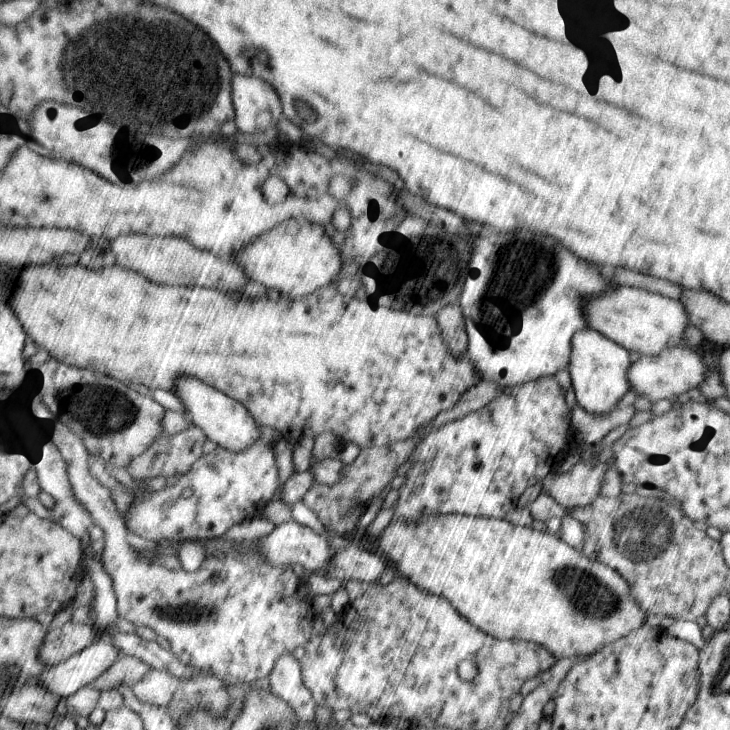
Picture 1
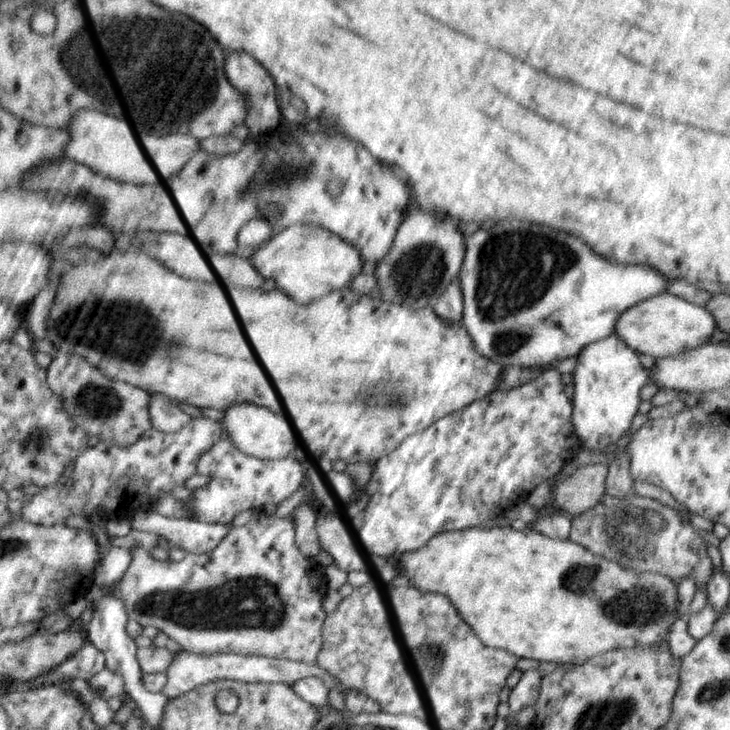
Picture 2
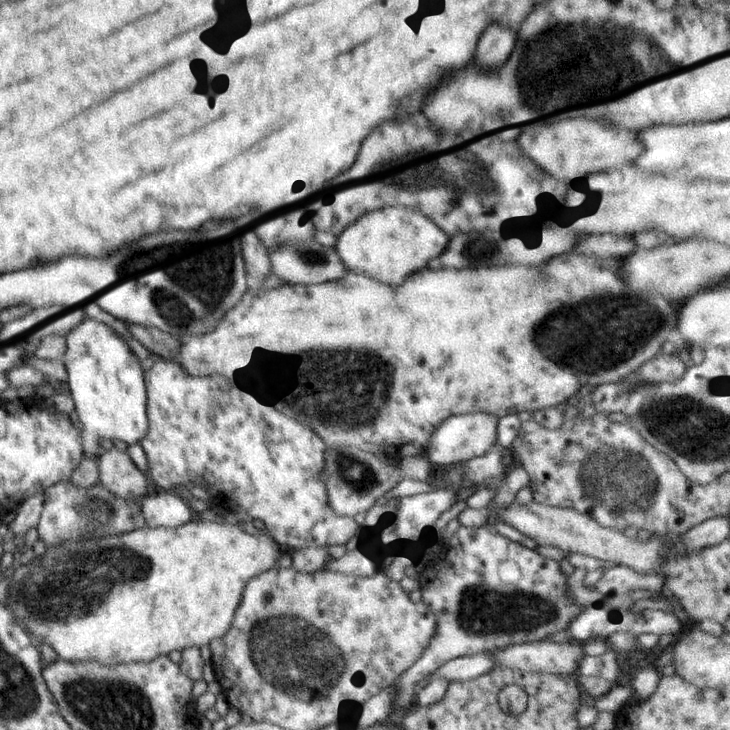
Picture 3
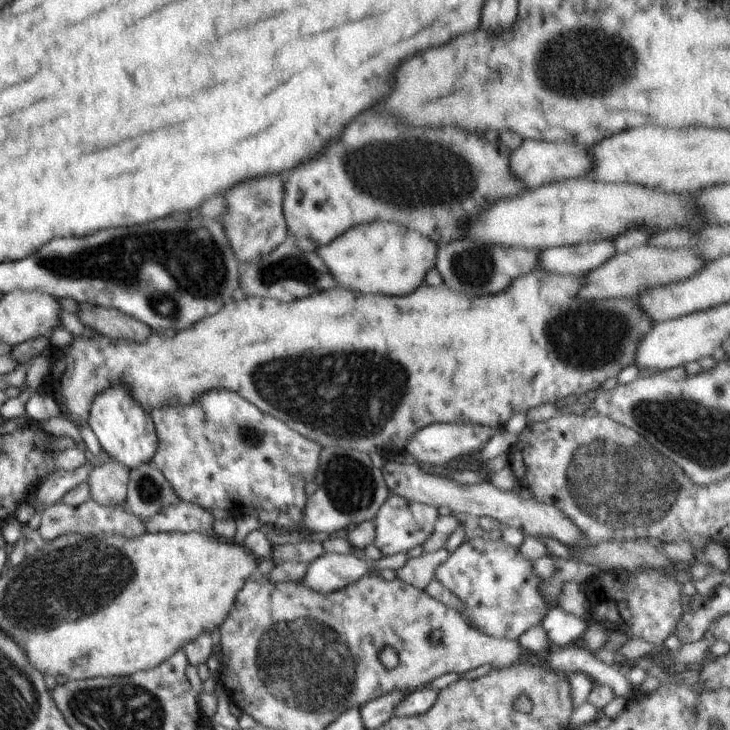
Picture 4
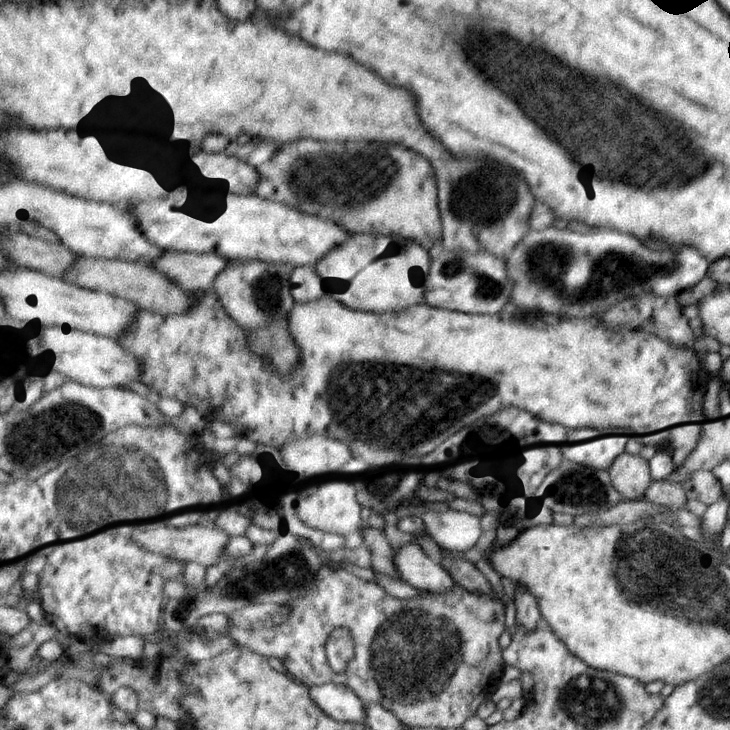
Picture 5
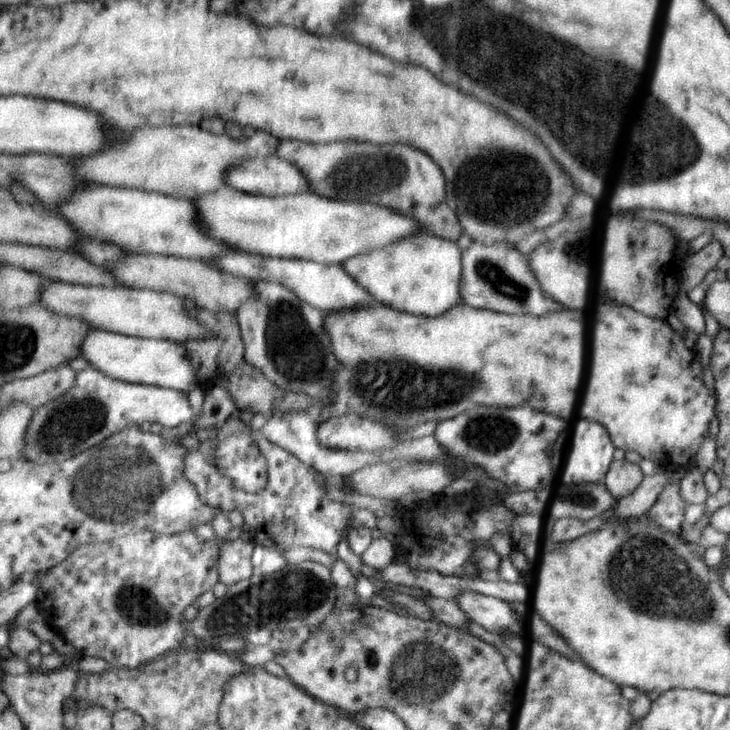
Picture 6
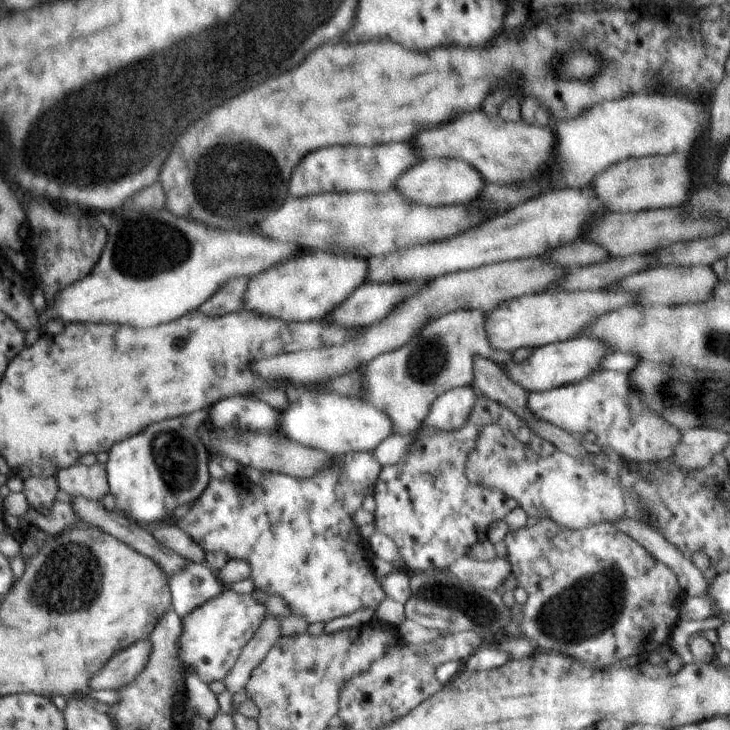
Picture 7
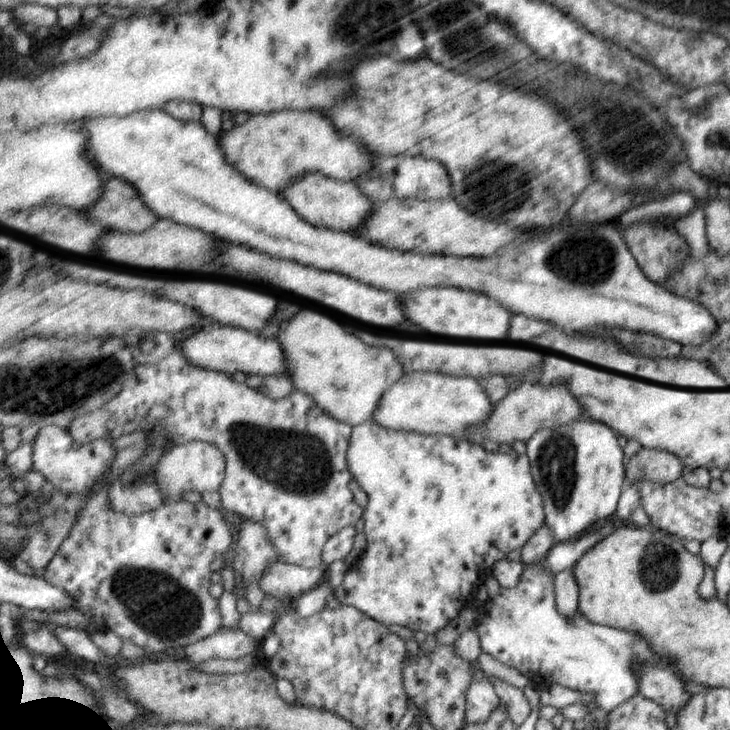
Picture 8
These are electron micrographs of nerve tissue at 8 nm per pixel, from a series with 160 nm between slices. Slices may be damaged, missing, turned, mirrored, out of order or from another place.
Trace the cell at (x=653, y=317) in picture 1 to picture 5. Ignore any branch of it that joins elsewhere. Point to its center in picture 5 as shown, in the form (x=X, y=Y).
(x=729, y=317)

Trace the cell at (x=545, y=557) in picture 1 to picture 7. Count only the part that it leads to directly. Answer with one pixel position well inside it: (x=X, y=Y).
(x=86, y=595)

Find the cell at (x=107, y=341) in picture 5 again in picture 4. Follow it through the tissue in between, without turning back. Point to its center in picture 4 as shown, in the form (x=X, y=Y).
(x=668, y=344)

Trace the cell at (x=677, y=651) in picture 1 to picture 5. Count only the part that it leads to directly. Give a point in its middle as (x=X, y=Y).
(x=579, y=716)

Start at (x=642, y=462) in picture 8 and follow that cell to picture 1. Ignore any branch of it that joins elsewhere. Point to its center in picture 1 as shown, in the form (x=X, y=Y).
(x=579, y=487)

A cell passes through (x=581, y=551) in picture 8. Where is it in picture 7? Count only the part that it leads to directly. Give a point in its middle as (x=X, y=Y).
(x=194, y=585)

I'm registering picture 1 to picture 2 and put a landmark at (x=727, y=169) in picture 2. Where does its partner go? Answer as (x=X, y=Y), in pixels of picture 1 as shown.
(x=729, y=168)

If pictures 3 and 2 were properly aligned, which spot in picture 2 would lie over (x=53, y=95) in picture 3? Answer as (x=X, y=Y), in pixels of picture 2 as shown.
(x=676, y=90)

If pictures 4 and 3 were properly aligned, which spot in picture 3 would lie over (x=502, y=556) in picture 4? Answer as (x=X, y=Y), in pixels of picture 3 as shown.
(x=501, y=552)

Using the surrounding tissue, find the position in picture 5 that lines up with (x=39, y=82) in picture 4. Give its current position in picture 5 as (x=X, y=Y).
(x=691, y=87)

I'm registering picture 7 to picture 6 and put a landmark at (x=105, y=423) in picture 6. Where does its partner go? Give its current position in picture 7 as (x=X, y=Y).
(x=627, y=422)

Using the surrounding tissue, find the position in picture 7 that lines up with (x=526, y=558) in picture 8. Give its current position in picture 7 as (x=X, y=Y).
(x=205, y=567)

